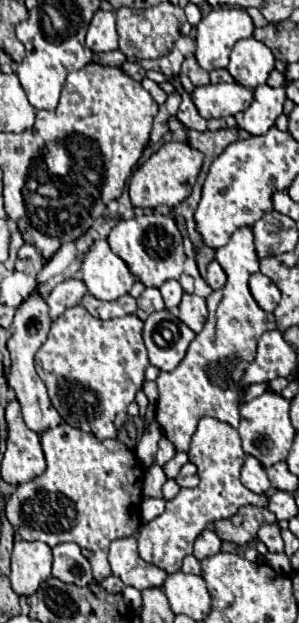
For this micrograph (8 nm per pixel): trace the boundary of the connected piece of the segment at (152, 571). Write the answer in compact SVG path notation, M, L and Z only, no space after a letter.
M125 537L111 543L109 565L113 577L121 579L125 585L131 585L139 591L147 587L161 587L167 579L167 573L163 569L153 567L139 557L135 537Z

